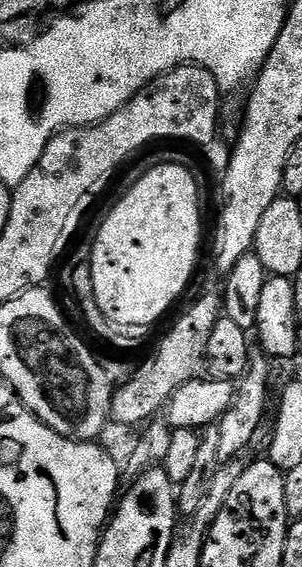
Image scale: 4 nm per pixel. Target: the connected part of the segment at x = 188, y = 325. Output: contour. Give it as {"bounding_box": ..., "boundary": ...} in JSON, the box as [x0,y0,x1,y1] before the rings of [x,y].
{"bounding_box":[110,295,223,427],"boundary":[[[206,295],[195,307],[190,307],[178,319],[178,324],[162,339],[162,344],[154,351],[151,359],[146,359],[138,367],[138,372],[113,392],[110,400],[110,419],[122,427],[145,425],[163,410],[166,404],[188,380],[195,378],[194,366],[199,366],[206,350],[206,342],[218,320],[223,318],[222,296]]]}

